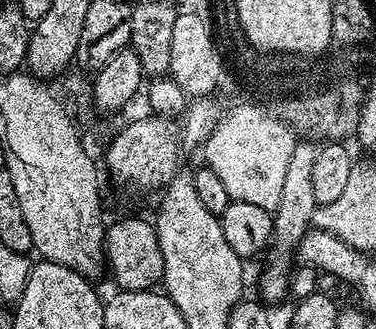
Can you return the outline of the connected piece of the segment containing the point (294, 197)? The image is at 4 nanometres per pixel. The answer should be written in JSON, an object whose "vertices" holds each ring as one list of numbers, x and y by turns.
{"vertices":[[299,139,292,150,292,158,288,158,288,171,284,174,284,191,280,194,278,207,274,213,274,238,270,258,266,269,262,272,262,281,258,288,262,291,261,299,282,300,291,295,291,272,296,264,296,253,300,242,311,231,314,224,314,212,319,208,316,190,312,187,312,168,316,166,318,148,315,141]]}

